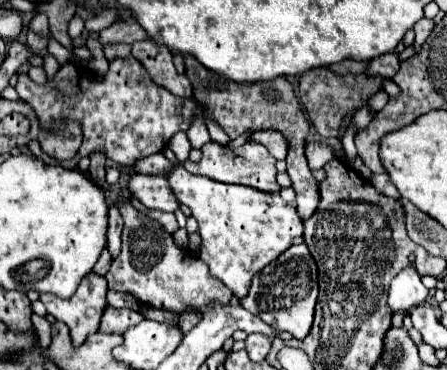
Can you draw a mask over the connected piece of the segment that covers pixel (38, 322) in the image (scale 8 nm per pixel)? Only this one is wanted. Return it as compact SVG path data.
M32 313L31 321L37 335L39 335L39 341L41 341L41 347L47 347L51 343L51 325L45 317Z

